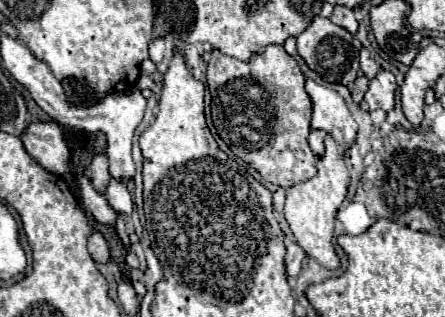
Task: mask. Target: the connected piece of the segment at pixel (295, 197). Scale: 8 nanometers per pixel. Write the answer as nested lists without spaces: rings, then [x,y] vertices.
[[[326,136],[326,154],[318,158],[318,174],[302,184],[296,184],[286,190],[286,220],[290,224],[290,230],[296,238],[296,242],[302,246],[302,250],[314,258],[318,264],[322,264],[328,270],[336,270],[340,266],[340,258],[332,246],[332,232],[334,232],[334,220],[340,204],[344,202],[348,194],[348,170],[342,160],[342,154],[338,150],[338,144],[332,136]]]

